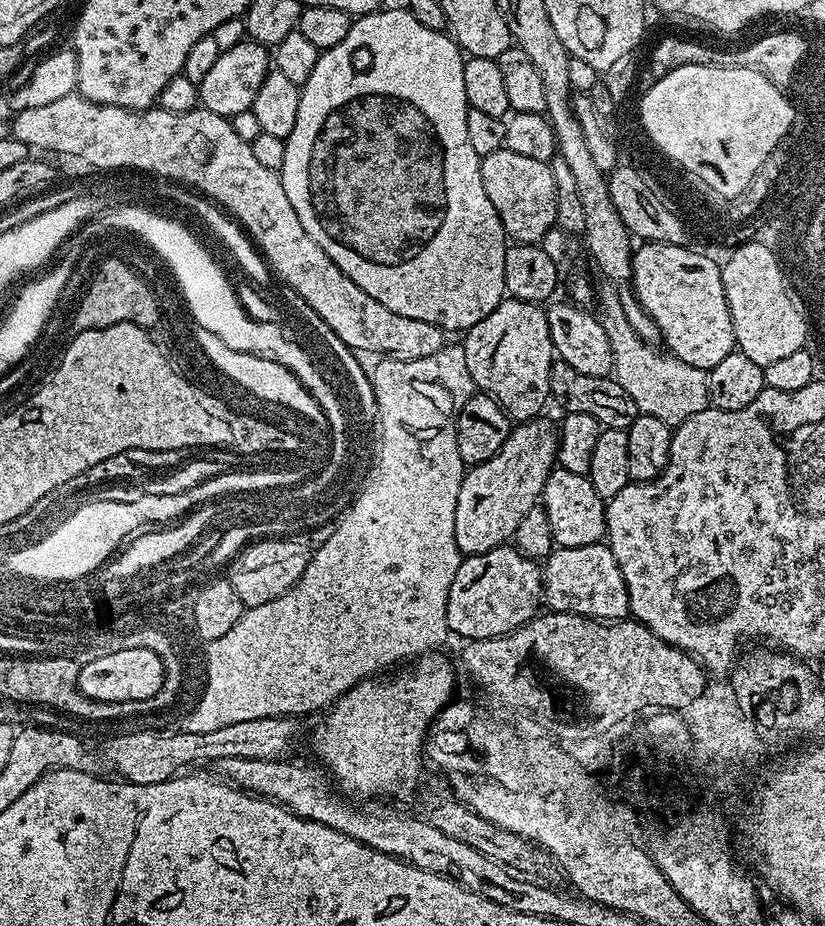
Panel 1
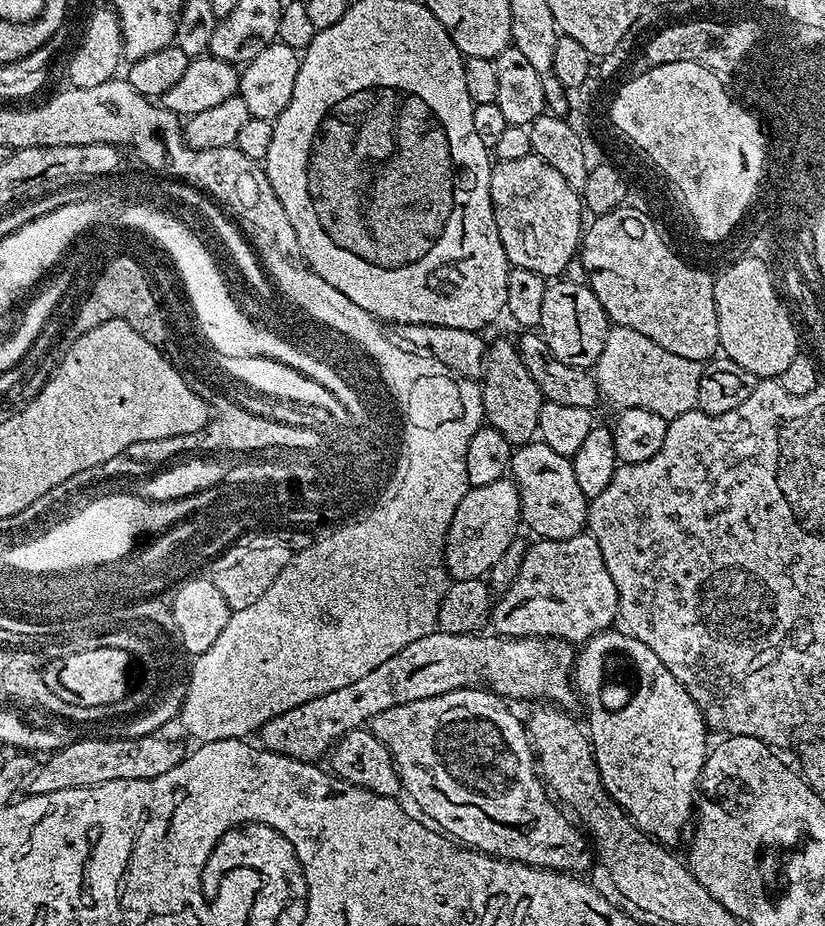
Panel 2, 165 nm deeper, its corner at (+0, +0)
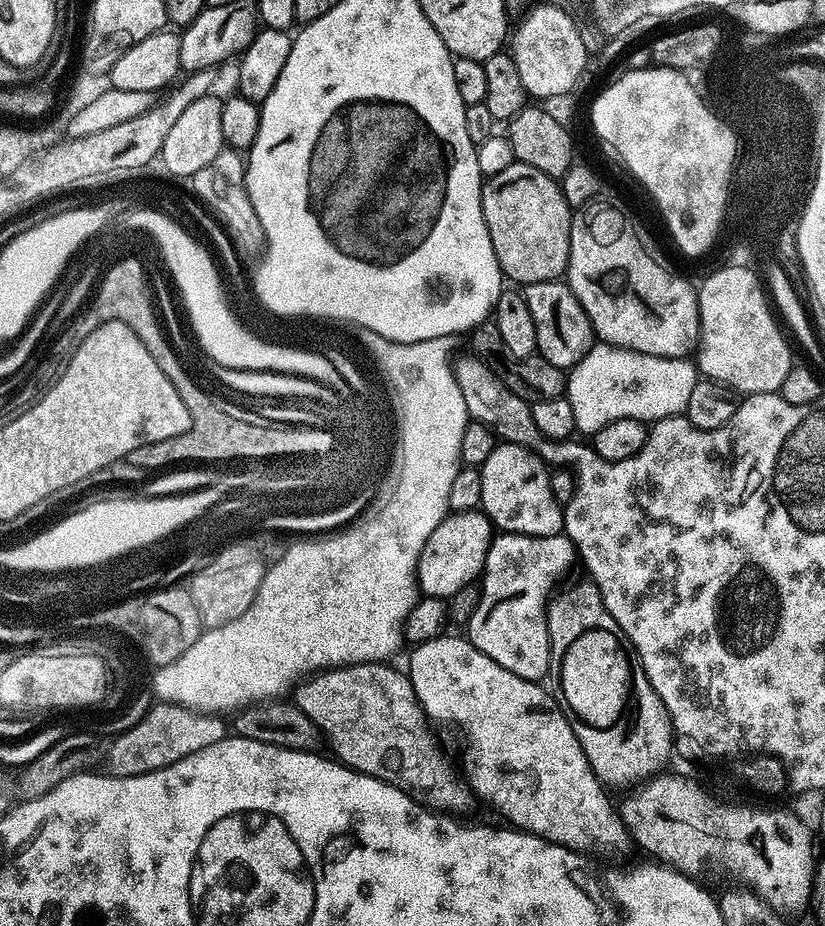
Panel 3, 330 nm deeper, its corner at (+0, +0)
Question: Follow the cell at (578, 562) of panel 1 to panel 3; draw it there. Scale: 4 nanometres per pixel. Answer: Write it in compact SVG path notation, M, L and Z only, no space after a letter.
M506 532L497 535L484 563L481 601L466 625L467 639L482 654L498 662L498 666L518 674L524 680L543 681L548 676L548 664L552 660L552 647L548 637L548 606L553 595L552 587L571 570L572 563L575 565L577 560L576 547L567 534L520 536L516 532Z

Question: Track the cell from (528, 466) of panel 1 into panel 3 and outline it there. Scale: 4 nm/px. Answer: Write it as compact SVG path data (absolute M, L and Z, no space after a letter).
M480 510L452 512L426 538L416 567L416 581L424 596L451 598L456 591L473 583L483 573L484 563L494 539L494 525Z

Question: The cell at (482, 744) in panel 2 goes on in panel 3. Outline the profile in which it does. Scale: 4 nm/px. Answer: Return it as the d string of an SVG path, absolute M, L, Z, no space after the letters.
M377 662L329 668L299 685L294 703L320 727L339 763L407 792L416 803L437 814L470 811L474 793L467 779L452 769L436 745L433 725L414 694L411 680L403 671L395 672L388 666Z

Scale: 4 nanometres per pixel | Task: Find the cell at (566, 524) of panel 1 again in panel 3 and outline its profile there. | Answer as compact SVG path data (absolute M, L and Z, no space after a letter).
M500 442L479 465L482 478L480 508L501 533L516 532L520 536L559 536L564 532L564 510L552 489L552 472L543 458L531 448Z

